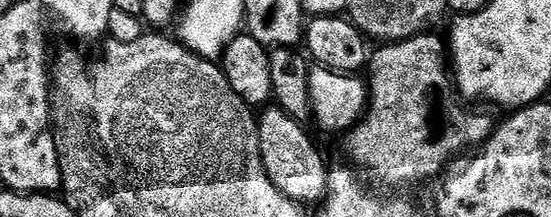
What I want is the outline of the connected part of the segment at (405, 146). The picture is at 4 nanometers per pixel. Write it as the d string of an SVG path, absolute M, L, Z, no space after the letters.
M429 30L409 40L384 42L377 47L380 48L377 52L375 49L371 53L366 65L368 107L346 136L349 158L358 167L368 168L374 179L388 180L392 188L398 187L403 180L408 184L420 184L423 180L435 181L454 158L469 150L479 149L494 131L494 120L484 112L475 112L472 109L475 107L465 103L456 91L450 75L445 41L441 37L439 40L434 33L435 31Z

